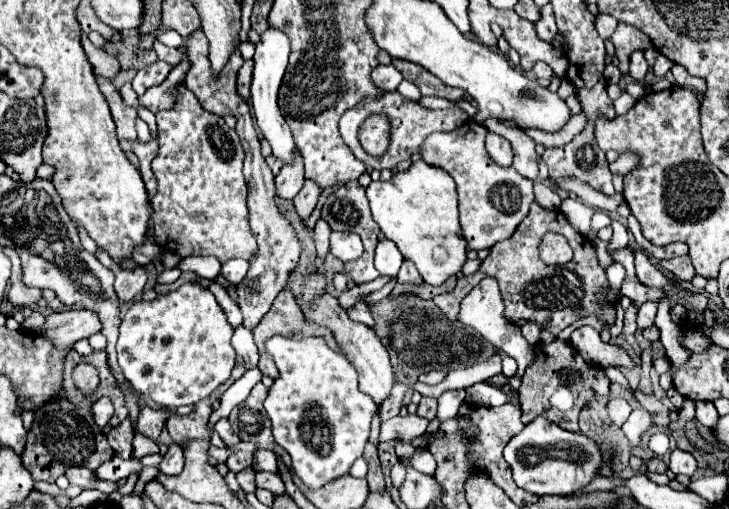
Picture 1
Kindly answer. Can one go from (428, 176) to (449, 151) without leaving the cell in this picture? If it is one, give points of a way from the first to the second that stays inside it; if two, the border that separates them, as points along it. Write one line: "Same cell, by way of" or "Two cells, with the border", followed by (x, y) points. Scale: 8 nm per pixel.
Two cells, with the border (422, 159), (426, 163), (446, 171), (456, 184), (460, 229), (467, 246)

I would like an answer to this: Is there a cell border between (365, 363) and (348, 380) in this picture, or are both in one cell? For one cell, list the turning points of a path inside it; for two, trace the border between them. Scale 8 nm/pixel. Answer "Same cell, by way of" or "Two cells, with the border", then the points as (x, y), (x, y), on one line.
Two cells, with the border (341, 352), (356, 368), (360, 391), (370, 395), (378, 406)

